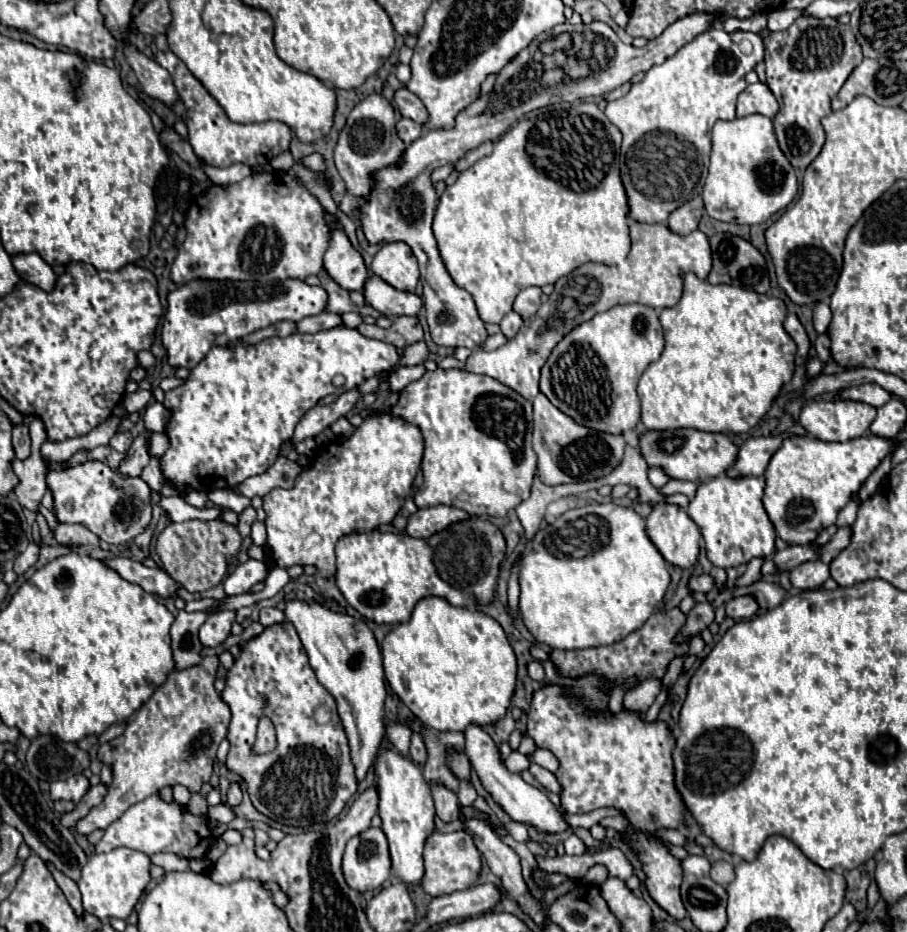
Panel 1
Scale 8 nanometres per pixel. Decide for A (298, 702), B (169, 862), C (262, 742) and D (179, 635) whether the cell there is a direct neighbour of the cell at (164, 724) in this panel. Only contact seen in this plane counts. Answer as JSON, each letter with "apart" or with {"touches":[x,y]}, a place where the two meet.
{"A":{"touches":[230,713]},"B":"apart","C":"apart","D":{"touches":[189,666]}}

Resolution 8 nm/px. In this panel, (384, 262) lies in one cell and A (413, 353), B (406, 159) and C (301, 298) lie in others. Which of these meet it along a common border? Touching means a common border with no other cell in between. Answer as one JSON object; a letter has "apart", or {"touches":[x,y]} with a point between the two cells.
{"A":"apart","B":{"touches":[412,254]},"C":"apart"}

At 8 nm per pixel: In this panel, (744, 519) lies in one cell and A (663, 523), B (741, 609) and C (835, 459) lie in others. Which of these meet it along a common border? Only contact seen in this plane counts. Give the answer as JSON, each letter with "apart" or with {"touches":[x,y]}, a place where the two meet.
{"A":{"touches":[696,525]},"B":"apart","C":{"touches":[766,510]}}

